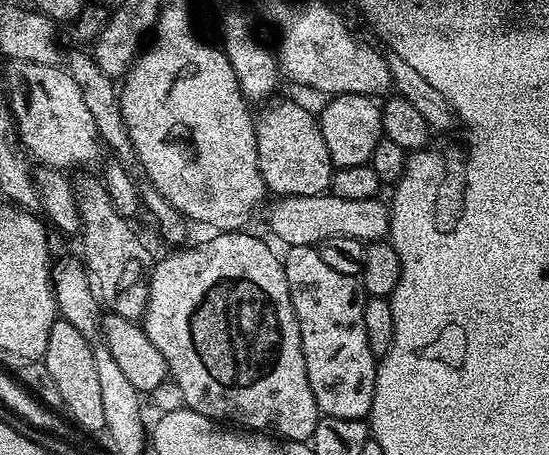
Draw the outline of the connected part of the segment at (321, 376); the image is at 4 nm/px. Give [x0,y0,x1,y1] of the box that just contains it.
[282,247,378,419]

